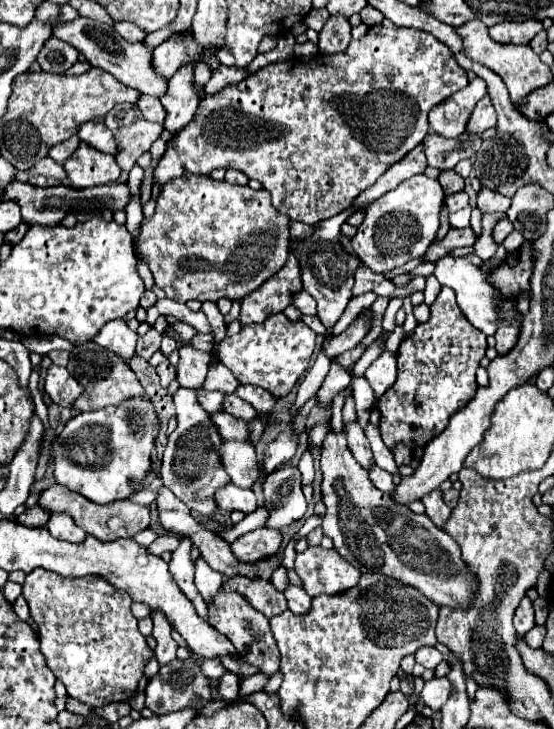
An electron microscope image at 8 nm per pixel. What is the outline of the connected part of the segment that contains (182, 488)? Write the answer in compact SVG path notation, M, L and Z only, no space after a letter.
M179 387L173 395L173 403L177 407L177 429L169 435L169 443L165 447L161 471L171 471L171 491L179 501L183 501L189 509L211 515L217 505L213 499L213 493L229 483L229 475L225 473L221 461L219 461L219 447L221 437L217 433L217 427L211 423L209 415L201 409L195 397L195 389Z

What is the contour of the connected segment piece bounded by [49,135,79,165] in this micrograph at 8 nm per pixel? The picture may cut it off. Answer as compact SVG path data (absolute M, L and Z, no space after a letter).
M73 135L73 137L69 137L67 141L63 141L63 143L57 143L51 151L49 151L49 157L53 159L53 161L57 161L57 163L65 163L65 159L75 151L79 147L79 137L77 135Z

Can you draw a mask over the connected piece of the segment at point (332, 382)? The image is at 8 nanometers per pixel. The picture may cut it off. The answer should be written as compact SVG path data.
M333 357L331 359L331 369L329 369L329 373L325 377L325 383L321 385L321 389L317 393L319 403L323 407L329 407L331 401L333 401L333 397L335 397L335 393L339 393L349 383L351 383L351 375L339 363L335 363L335 357Z

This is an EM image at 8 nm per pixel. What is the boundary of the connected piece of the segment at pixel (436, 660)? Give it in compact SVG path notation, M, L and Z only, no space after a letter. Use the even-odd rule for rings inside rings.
M421 647L415 653L415 661L421 663L425 669L435 669L443 661L443 655L435 647Z

